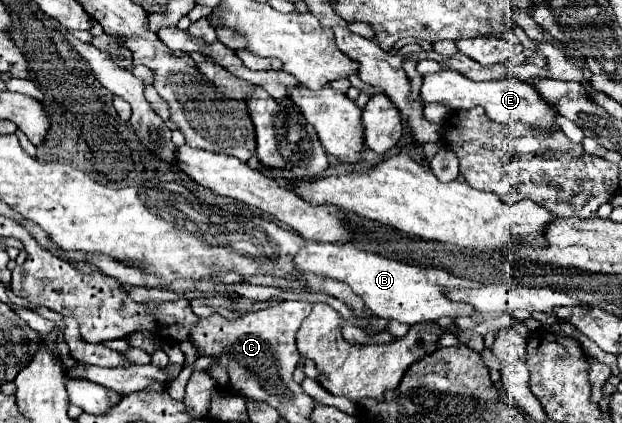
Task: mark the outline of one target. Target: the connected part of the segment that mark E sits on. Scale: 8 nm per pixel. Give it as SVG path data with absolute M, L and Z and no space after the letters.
M440 70L434 74L426 74L424 76L424 84L420 88L420 98L424 104L446 104L452 110L468 110L474 106L482 106L486 110L486 114L502 124L510 124L510 122L524 122L528 126L534 128L544 128L544 130L552 130L558 128L554 122L554 110L542 100L542 96L528 84L516 78L508 78L508 80L490 80L490 82L474 82L454 70Z

